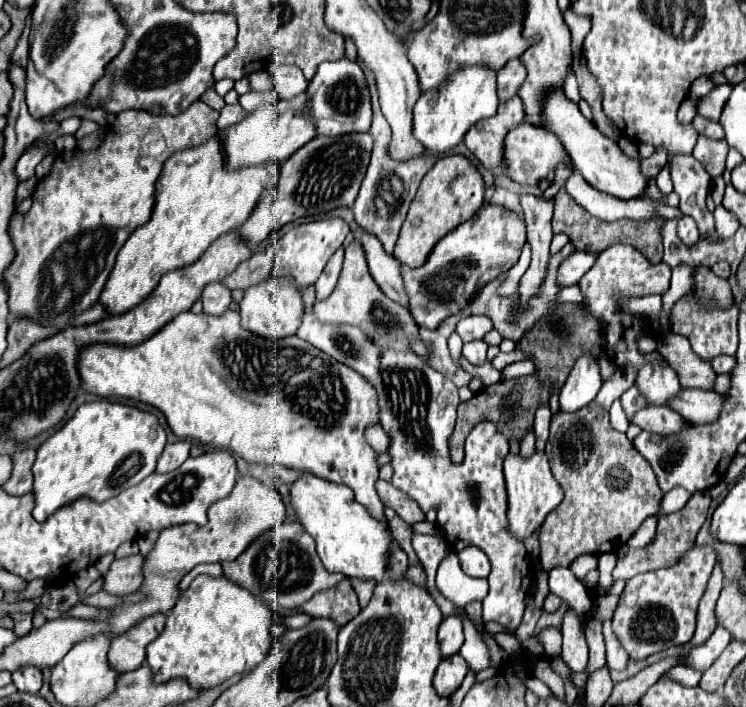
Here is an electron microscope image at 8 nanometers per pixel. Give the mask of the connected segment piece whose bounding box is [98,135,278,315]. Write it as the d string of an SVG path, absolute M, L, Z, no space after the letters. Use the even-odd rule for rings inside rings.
M218 135L200 147L170 155L170 159L164 163L164 169L156 181L152 217L148 223L134 229L128 241L118 251L114 269L102 289L98 303L106 307L108 315L120 315L134 309L140 301L144 301L156 289L164 273L196 263L202 257L202 253L210 247L210 243L214 243L220 235L238 229L248 219L250 211L254 209L266 185L274 183L276 177L278 177L278 163L266 163L256 167L242 167L238 171L228 171L222 163L222 147L220 147Z

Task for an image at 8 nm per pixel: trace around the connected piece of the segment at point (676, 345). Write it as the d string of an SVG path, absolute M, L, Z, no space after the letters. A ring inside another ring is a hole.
M668 333L658 339L657 350L664 359L668 359L670 367L678 373L682 387L700 387L700 389L714 389L716 385L716 371L712 369L710 361L700 359L692 349L690 341L682 335Z

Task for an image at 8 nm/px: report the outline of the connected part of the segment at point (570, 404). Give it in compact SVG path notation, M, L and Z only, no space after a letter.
M590 355L580 357L572 367L564 387L560 389L560 395L558 395L560 409L566 413L574 413L582 409L596 397L596 393L600 391L600 385L602 385L602 377L600 377L596 359L592 359Z

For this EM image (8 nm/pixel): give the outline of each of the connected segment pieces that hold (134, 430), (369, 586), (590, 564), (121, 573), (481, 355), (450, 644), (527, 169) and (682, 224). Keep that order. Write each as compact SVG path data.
M108 399L80 405L74 417L38 449L32 467L32 493L36 495L34 519L46 521L56 509L82 495L94 501L106 501L124 489L138 485L156 471L164 447L166 431L152 413L122 403L110 403Z
M350 577L350 583L354 587L354 591L358 593L358 599L362 603L362 607L370 601L372 597L372 591L376 587L376 581L374 579L358 579L358 577Z
M583 554L580 557L574 559L574 563L570 565L572 573L582 580L591 570L595 570L598 567L597 555Z
M130 555L124 559L114 559L110 571L104 575L104 589L112 595L128 595L142 587L142 563L144 557Z
M470 341L464 345L464 357L474 363L474 365L482 365L486 363L486 349L488 349L488 343L486 341Z
M446 617L440 627L438 627L438 643L440 643L440 653L442 657L456 655L464 643L464 633L462 633L462 621L458 617Z
M520 123L516 129L512 129L506 135L506 143L504 143L504 153L506 153L506 165L508 165L508 175L512 181L520 183L520 185L530 185L530 187L538 187L538 183L542 179L546 179L550 173L556 171L558 165L566 165L572 169L572 159L566 153L566 149L562 147L562 141L548 131L542 125L534 125L534 123Z
M682 215L678 221L678 237L686 245L694 245L694 219L690 219L690 215Z

